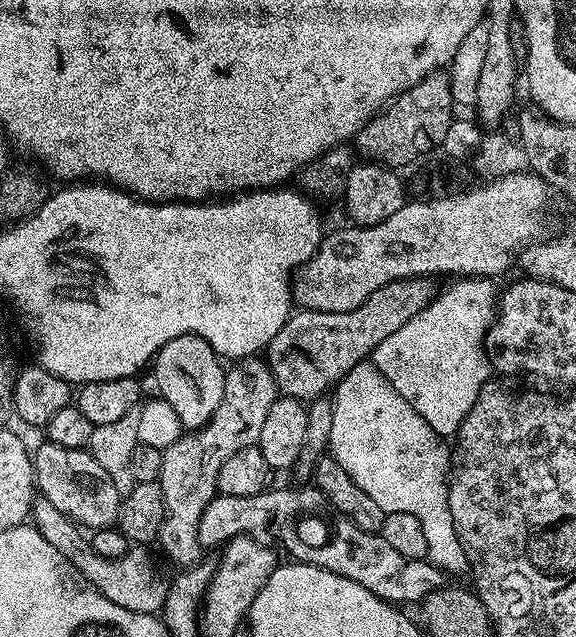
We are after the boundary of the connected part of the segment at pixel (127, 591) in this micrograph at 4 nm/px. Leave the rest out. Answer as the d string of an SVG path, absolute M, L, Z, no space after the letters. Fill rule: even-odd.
M45 499L35 500L32 510L32 524L35 529L40 531L40 535L44 535L44 539L48 539L48 543L52 543L52 547L56 547L56 551L60 551L60 555L64 555L64 559L68 559L68 563L72 563L72 567L76 567L76 571L80 571L80 575L84 575L84 579L88 579L88 583L92 583L92 587L96 591L100 591L100 595L104 595L104 599L112 599L112 603L116 603L116 607L124 607L124 611L161 614L163 607L166 606L166 596L170 586L167 578L162 578L161 571L154 566L153 559L142 550L145 548L132 547L115 561L104 559L104 555L96 555L96 551L92 551L89 536L65 513L56 511L56 507L52 507L52 503L48 503Z

